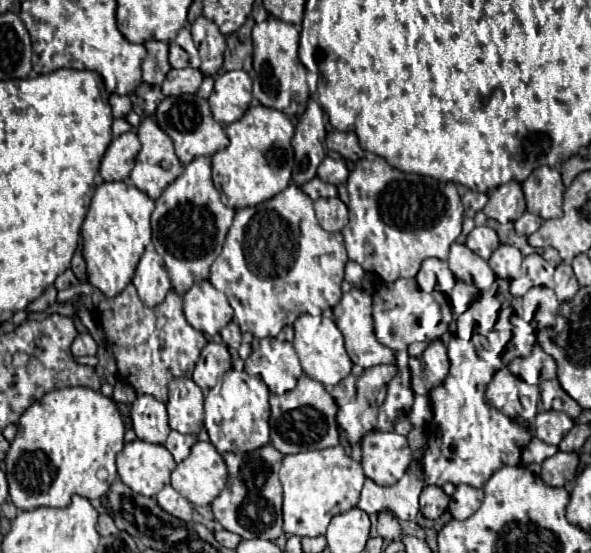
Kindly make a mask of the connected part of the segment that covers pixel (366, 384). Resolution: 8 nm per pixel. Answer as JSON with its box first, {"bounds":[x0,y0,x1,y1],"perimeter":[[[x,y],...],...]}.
{"bounds":[338,365,396,445],"perimeter":[[[376,365],[364,369],[364,375],[358,377],[356,389],[358,395],[338,409],[338,425],[346,433],[350,445],[358,445],[364,435],[376,427],[376,413],[386,395],[388,381],[396,375],[396,365]]]}

